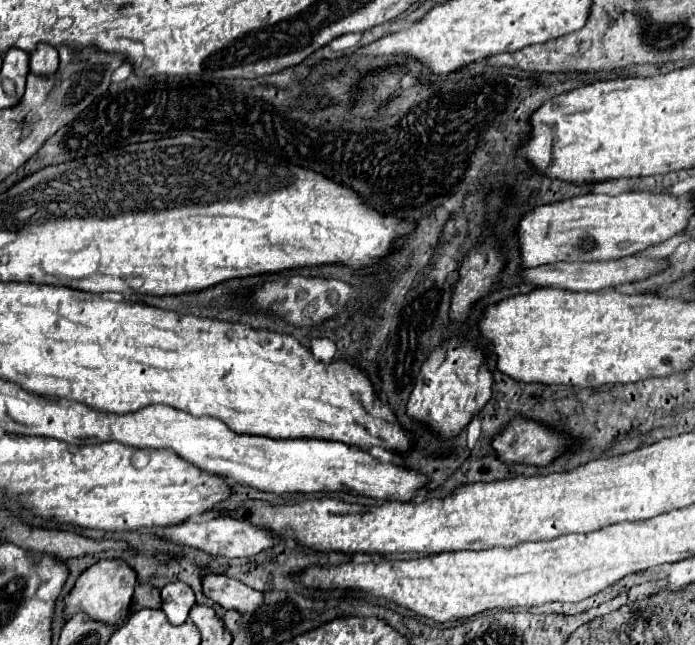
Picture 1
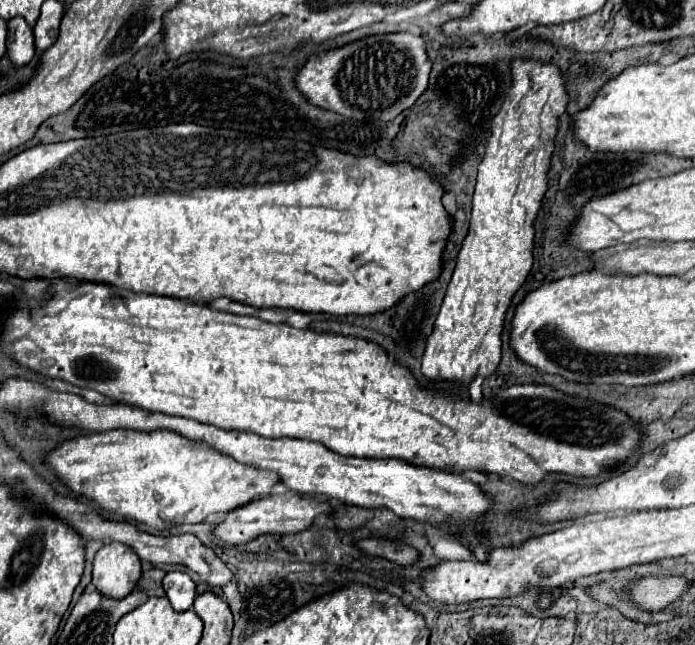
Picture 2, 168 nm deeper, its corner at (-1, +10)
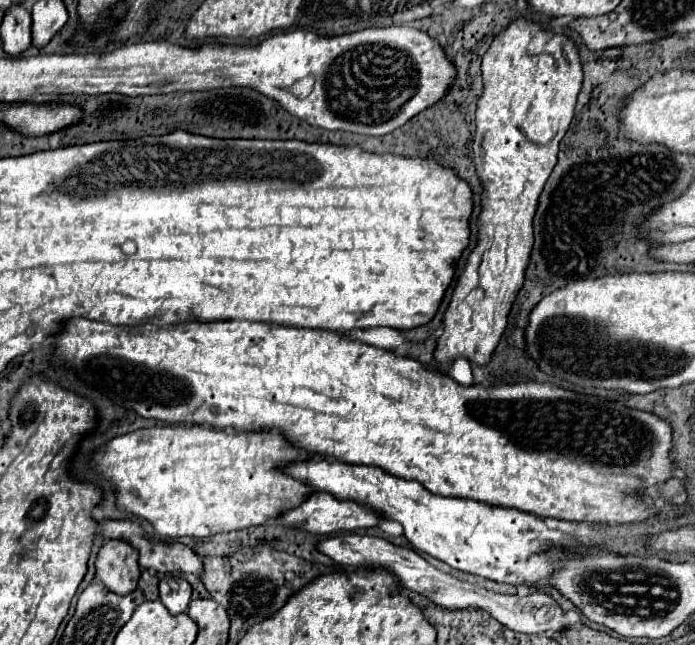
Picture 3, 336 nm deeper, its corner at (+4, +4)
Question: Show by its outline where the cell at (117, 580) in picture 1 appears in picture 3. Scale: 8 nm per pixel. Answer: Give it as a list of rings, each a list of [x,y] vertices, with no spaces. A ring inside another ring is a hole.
[[[108,540],[96,558],[96,576],[114,594],[128,594],[136,590],[140,568],[138,552],[128,540]]]

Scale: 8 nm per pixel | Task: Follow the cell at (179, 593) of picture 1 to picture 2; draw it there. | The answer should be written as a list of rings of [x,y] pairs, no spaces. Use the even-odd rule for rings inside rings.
[[[167,572],[167,576],[163,578],[163,588],[167,592],[167,598],[173,606],[173,610],[177,612],[185,612],[193,606],[195,602],[195,584],[189,578],[187,572]]]

